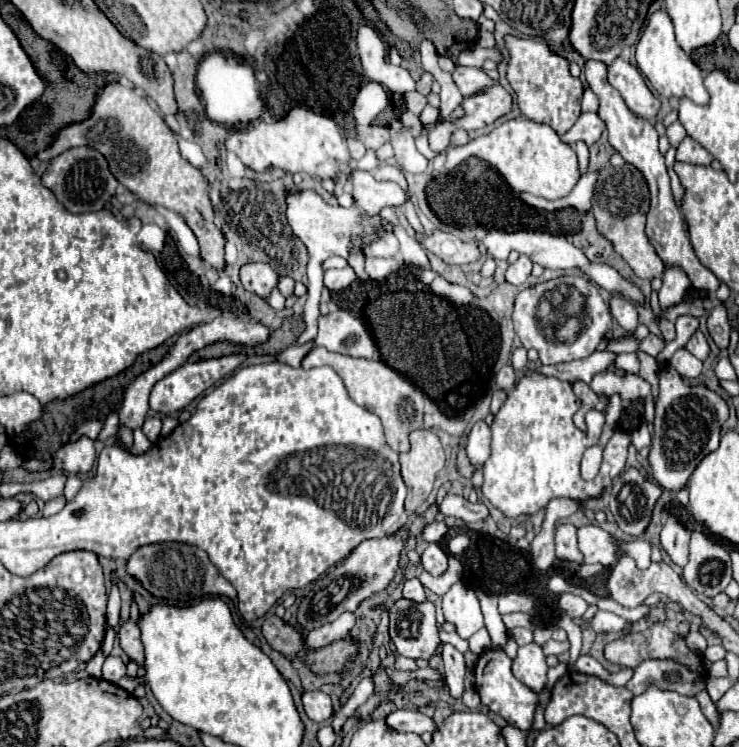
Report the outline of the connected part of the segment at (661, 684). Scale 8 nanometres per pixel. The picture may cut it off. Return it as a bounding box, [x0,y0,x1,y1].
[627,660,705,696]

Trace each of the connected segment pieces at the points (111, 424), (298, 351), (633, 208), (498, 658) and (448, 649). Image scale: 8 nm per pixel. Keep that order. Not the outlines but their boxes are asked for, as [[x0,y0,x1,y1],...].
[[96,410,119,441],[277,340,313,368],[593,164,665,278],[475,650,539,730],[443,644,465,698]]

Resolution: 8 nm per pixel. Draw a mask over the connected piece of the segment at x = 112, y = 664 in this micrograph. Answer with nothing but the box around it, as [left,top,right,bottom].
[103,656,127,682]

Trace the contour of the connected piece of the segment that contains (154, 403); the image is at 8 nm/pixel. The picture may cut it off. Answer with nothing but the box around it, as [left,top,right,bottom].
[149,354,245,414]

